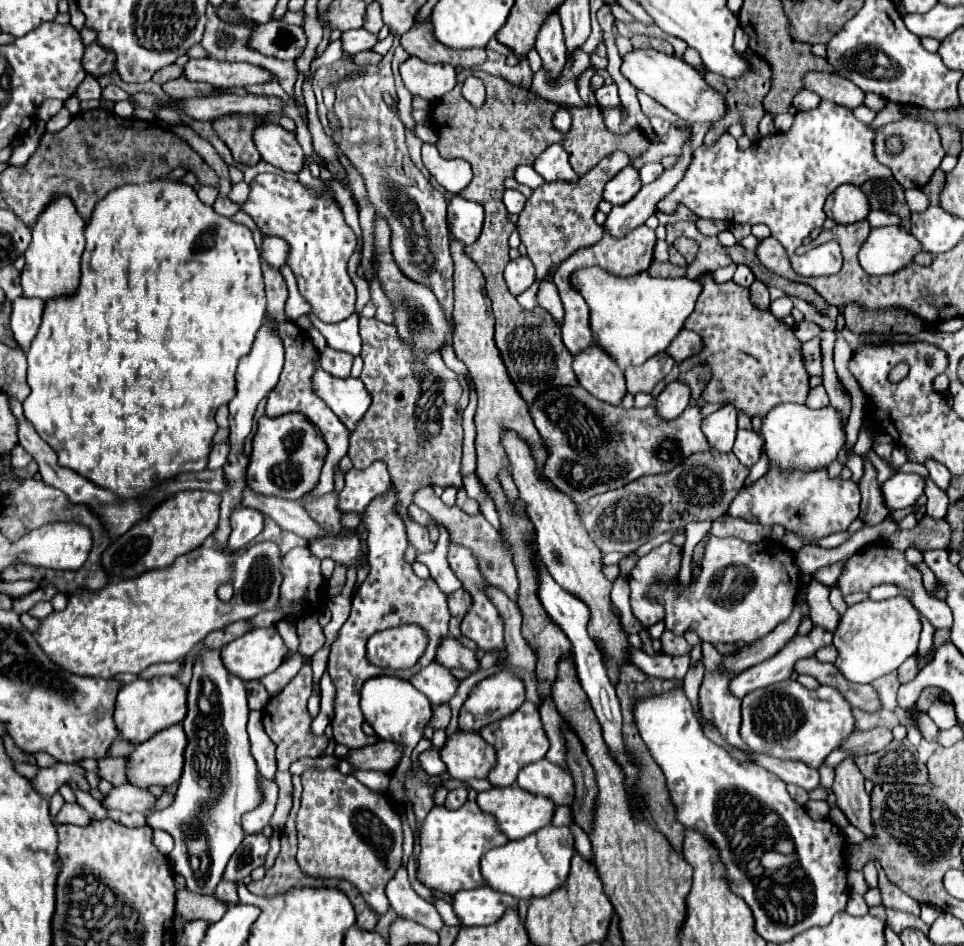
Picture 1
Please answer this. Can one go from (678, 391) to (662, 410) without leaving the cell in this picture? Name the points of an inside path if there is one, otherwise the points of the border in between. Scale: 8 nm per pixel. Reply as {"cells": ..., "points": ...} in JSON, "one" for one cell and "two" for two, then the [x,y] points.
{"cells":"one","points":[[672,401]]}

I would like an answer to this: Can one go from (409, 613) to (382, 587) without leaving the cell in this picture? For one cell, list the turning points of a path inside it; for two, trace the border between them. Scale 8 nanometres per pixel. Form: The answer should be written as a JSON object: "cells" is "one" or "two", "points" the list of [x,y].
{"cells":"one","points":[[395,600]]}

